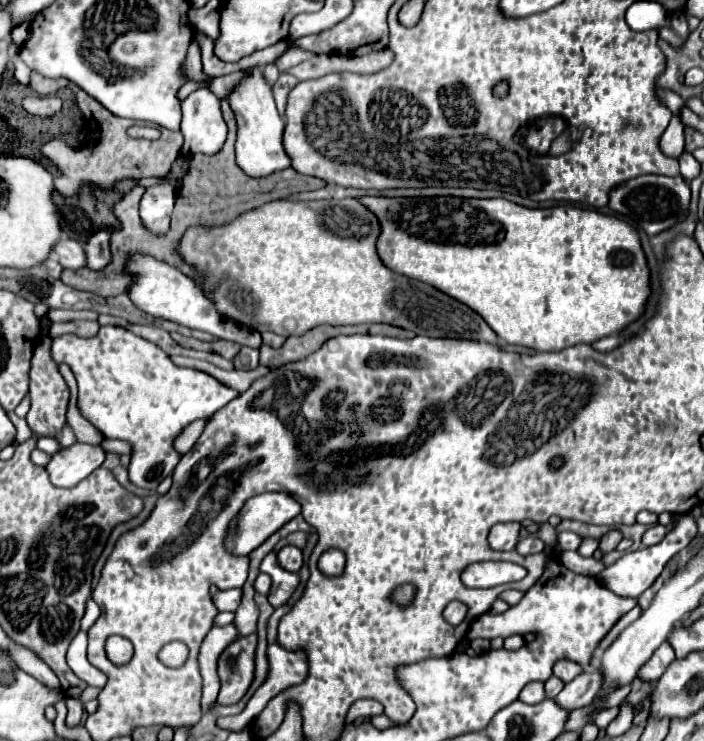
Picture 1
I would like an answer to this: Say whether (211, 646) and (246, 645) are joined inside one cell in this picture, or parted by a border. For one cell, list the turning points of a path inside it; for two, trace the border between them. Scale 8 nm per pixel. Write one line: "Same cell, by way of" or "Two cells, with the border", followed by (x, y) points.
Two cells, with the border (217, 702), (218, 692), (220, 691), (220, 681), (219, 676), (217, 675), (218, 658), (220, 657), (220, 654), (237, 637), (239, 637)

